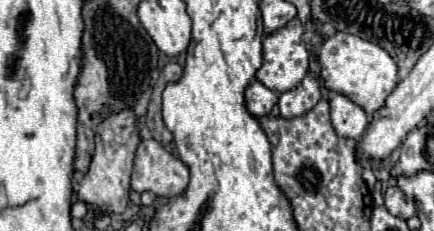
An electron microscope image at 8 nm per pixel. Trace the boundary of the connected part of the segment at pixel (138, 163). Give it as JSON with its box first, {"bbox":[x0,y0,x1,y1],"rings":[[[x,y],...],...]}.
{"bbox":[132,140,190,198],"rings":[[[156,140],[140,142],[138,156],[134,160],[134,170],[132,170],[132,190],[136,190],[136,192],[148,190],[162,198],[174,198],[174,196],[182,196],[186,192],[188,182],[190,182],[190,170],[180,158],[176,158],[174,154],[164,150],[164,146]]]}

